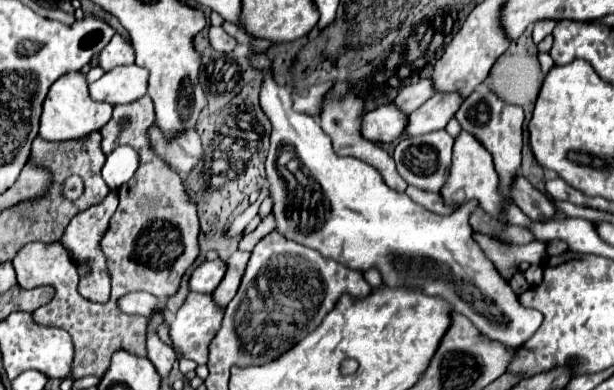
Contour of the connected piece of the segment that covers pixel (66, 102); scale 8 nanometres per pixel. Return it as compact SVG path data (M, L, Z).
M66 73L60 77L44 101L44 111L40 117L40 137L46 141L68 141L90 135L96 129L102 129L112 117L112 107L108 103L92 101L88 95L88 81L84 73Z

